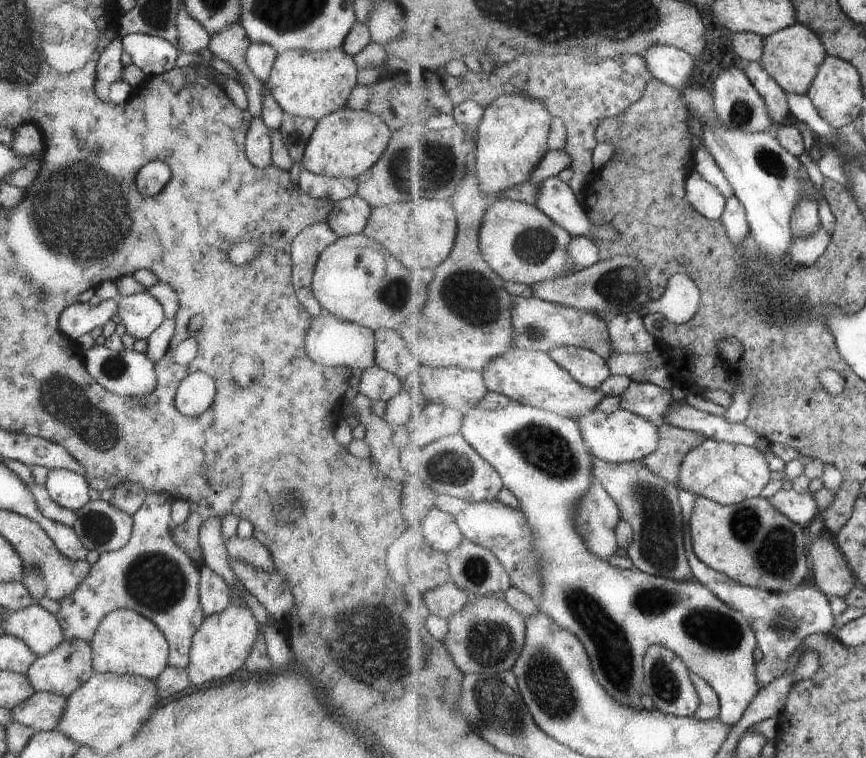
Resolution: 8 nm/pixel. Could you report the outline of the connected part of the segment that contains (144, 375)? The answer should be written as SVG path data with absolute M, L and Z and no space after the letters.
M93 345L81 353L87 374L107 392L120 397L141 397L147 395L156 387L154 362L146 354L135 352L133 349L120 351L109 350L105 345Z

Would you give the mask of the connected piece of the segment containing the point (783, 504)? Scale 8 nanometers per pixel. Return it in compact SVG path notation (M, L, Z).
M779 489L769 502L780 510L790 521L796 522L801 526L808 526L816 518L820 511L812 493L800 493L795 489Z

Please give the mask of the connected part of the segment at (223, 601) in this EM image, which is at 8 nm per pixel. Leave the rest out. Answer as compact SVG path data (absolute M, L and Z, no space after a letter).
M204 564L198 567L200 572L198 597L202 613L206 617L207 615L218 613L230 604L230 591L222 577Z

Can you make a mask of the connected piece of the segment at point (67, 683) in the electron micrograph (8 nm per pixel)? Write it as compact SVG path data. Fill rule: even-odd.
M63 638L58 645L49 649L45 654L36 656L33 662L30 662L24 675L34 691L45 691L68 697L94 673L91 657L90 643L77 638Z

